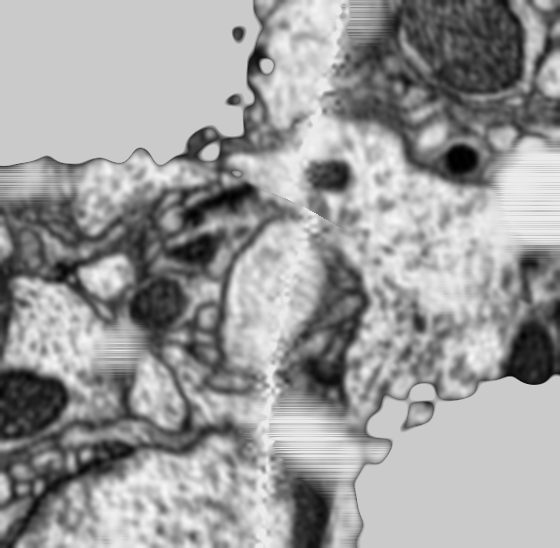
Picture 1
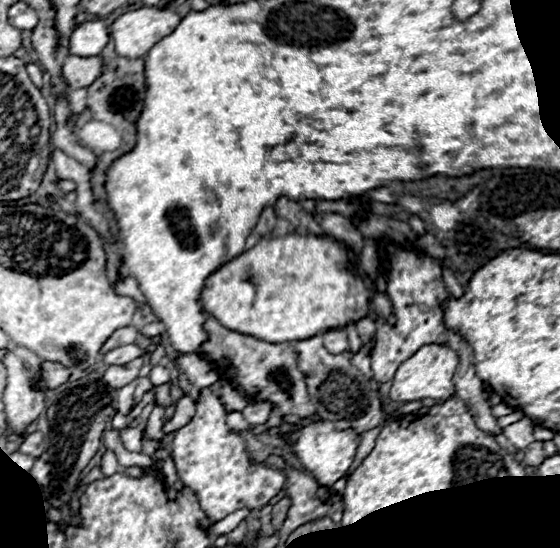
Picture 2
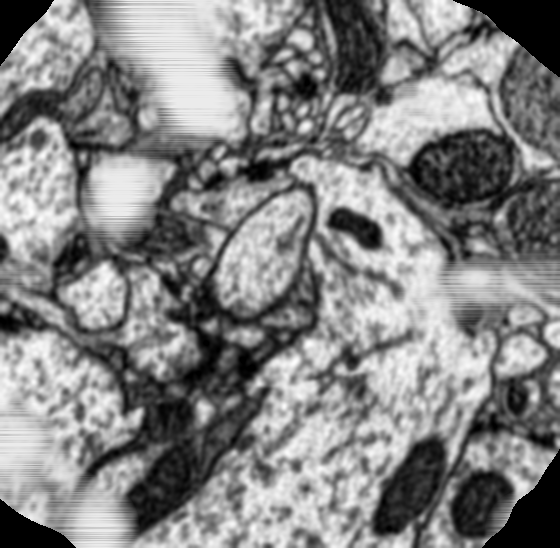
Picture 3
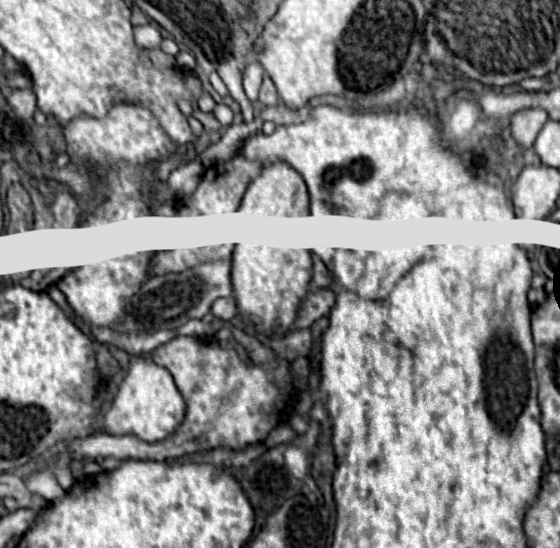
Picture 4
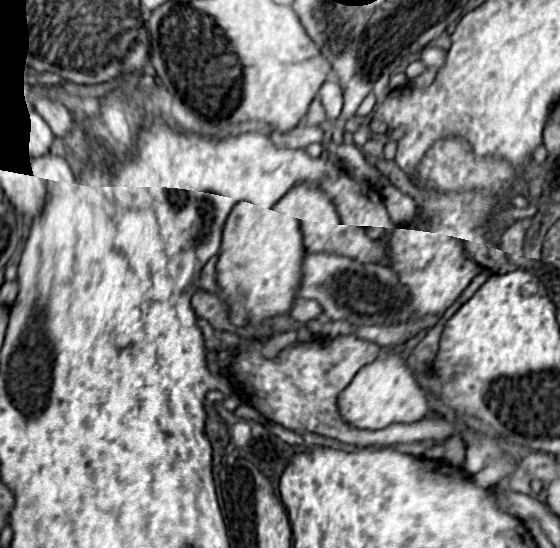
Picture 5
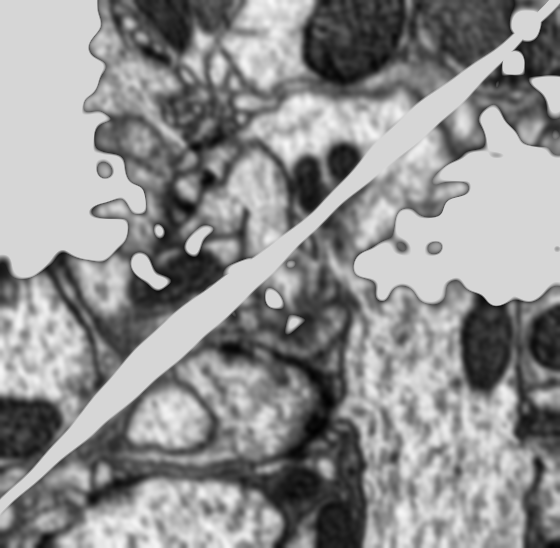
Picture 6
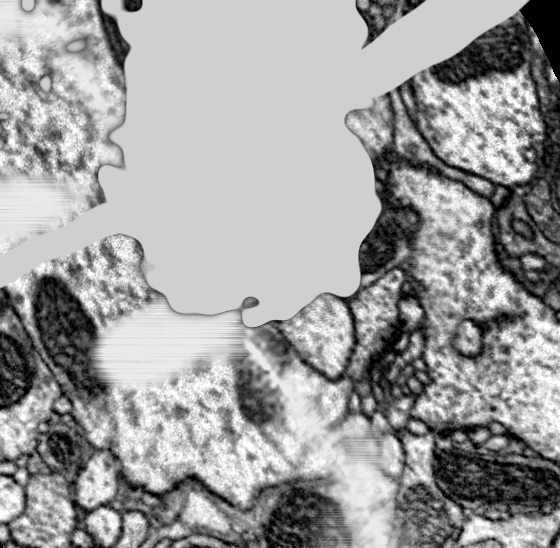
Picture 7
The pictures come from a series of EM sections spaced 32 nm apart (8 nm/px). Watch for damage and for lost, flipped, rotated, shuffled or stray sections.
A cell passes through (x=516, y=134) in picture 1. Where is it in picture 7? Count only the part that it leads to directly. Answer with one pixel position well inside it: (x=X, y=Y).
(x=134, y=527)

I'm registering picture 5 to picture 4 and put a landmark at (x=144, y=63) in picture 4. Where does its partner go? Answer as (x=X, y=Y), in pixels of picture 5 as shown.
(x=437, y=88)

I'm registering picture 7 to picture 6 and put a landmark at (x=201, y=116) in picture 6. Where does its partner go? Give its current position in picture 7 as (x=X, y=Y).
(x=391, y=385)

